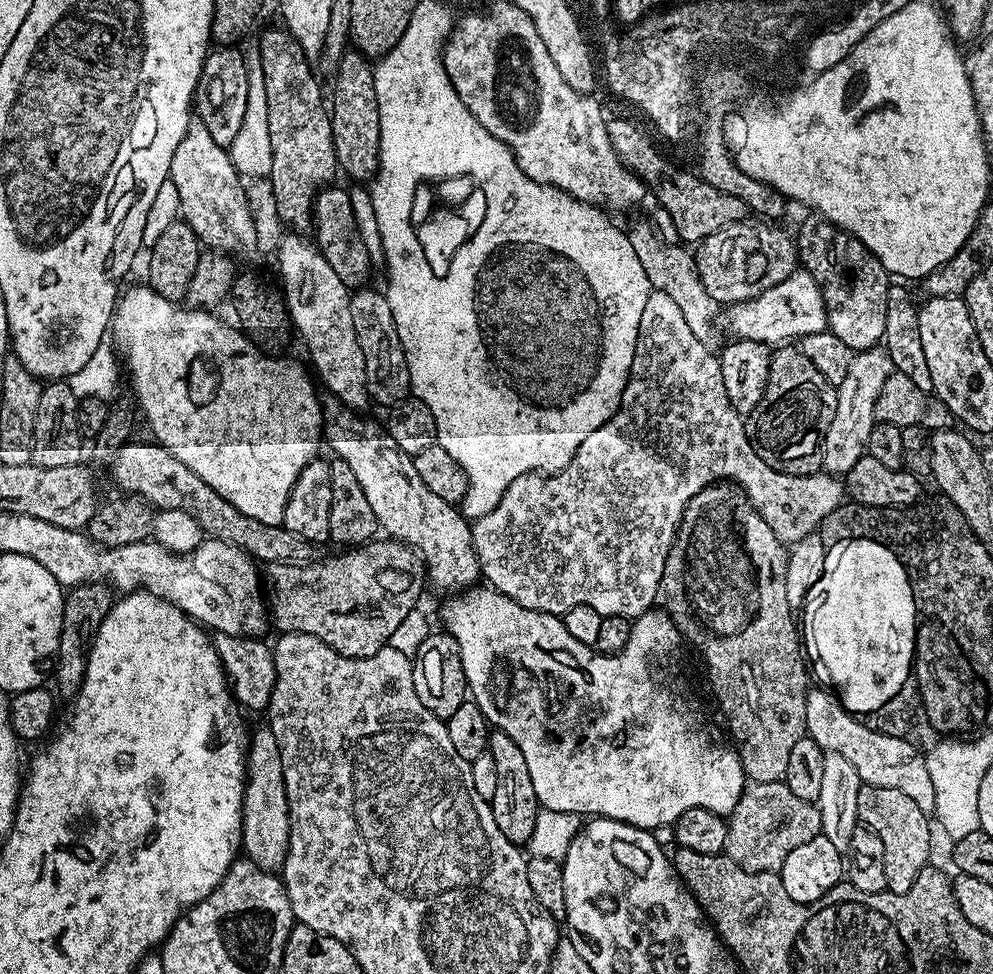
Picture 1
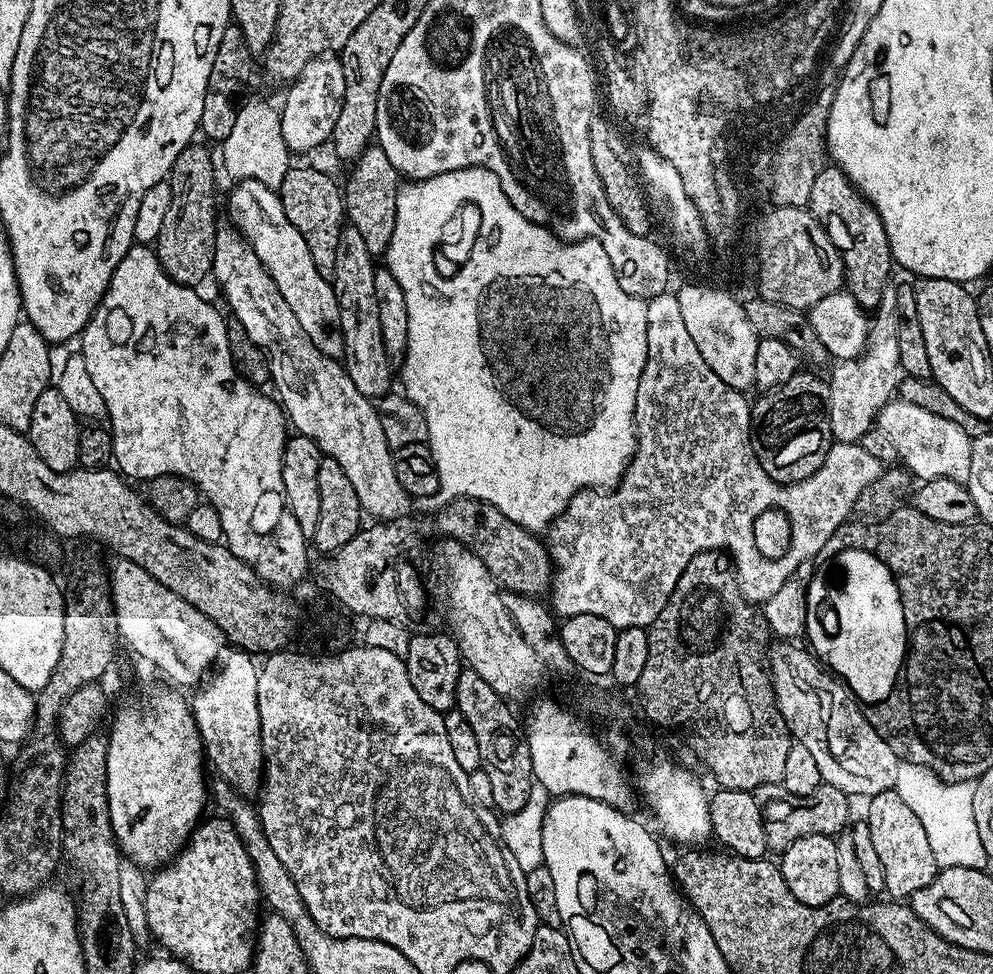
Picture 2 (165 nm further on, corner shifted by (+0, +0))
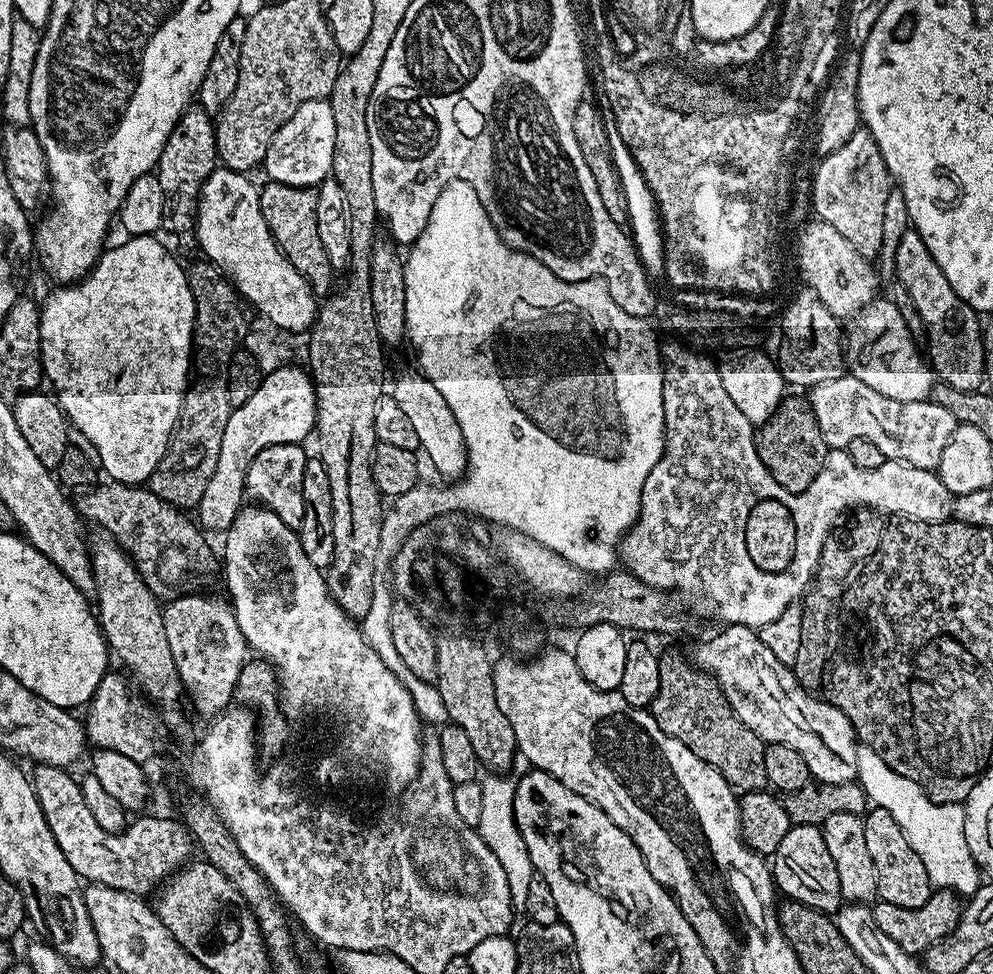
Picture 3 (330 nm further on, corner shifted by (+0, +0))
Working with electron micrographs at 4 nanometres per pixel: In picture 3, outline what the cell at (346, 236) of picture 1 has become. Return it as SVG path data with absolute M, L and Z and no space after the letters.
M277 180L265 185L260 188L260 205L276 238L276 244L290 263L308 279L308 284L317 297L327 297L333 291L334 269L330 258L326 258L326 249L322 247L322 237L318 234L317 189L312 186L299 188Z

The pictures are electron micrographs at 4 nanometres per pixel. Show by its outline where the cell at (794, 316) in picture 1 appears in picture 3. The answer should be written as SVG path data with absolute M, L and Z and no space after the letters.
M877 298L847 321L844 359L851 376L866 382L870 390L878 390L878 394L886 398L914 402L931 397L934 383L932 365L922 355L891 299Z

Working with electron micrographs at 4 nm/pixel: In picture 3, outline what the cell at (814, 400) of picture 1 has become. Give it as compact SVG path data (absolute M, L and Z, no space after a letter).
M789 395L781 400L767 422L759 425L756 437L756 453L766 470L779 486L787 492L804 492L823 469L829 447L822 438L822 430L812 413L807 399Z

